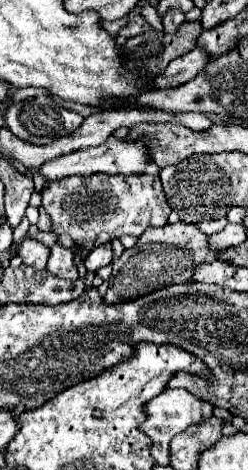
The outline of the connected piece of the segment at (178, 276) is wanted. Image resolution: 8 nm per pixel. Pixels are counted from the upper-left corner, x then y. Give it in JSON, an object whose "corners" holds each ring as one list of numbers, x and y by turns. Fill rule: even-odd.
{"corners":[[166,224,162,228,148,228,138,238,138,244,112,262,112,276,110,288,106,292,106,302,116,304,124,300,134,300,142,294,160,290,172,284,186,284,192,282,196,264,212,262,220,256,222,250,212,248,208,242,208,234,200,232,194,224]]}

